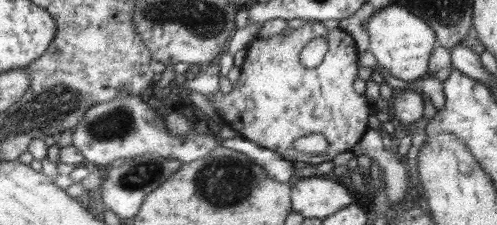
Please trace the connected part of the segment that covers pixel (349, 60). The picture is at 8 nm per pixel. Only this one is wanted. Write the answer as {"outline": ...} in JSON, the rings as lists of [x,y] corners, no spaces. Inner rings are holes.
{"outline":[[[307,21],[291,33],[267,39],[255,37],[247,43],[239,79],[233,84],[232,92],[218,92],[207,98],[224,124],[251,143],[275,151],[290,161],[331,163],[336,155],[352,151],[368,127],[370,105],[366,96],[358,95],[352,87],[358,77],[356,73],[356,47],[350,34],[339,27],[326,29],[322,22]],[[316,37],[328,40],[328,53],[321,65],[307,69],[300,63],[300,52]],[[312,133],[324,135],[329,148],[320,155],[296,151],[294,141]]]}

